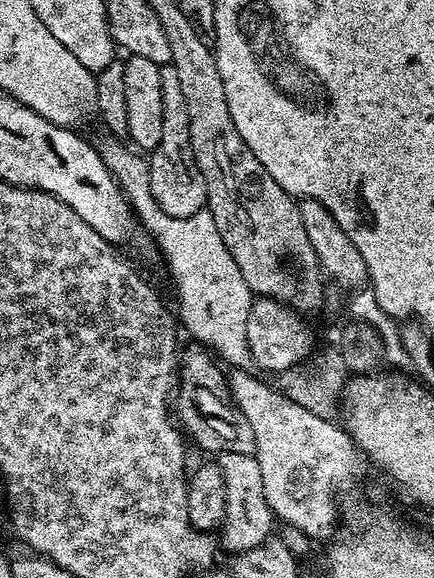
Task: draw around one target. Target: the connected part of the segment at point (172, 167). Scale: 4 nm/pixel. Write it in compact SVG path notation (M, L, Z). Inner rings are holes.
M166 65L160 71L160 85L163 87L163 132L158 147L148 155L150 184L156 205L168 213L168 217L192 217L192 213L206 207L206 186L204 177L196 165L192 153L192 137L188 129L188 105L180 90L180 77L176 77L173 65Z

